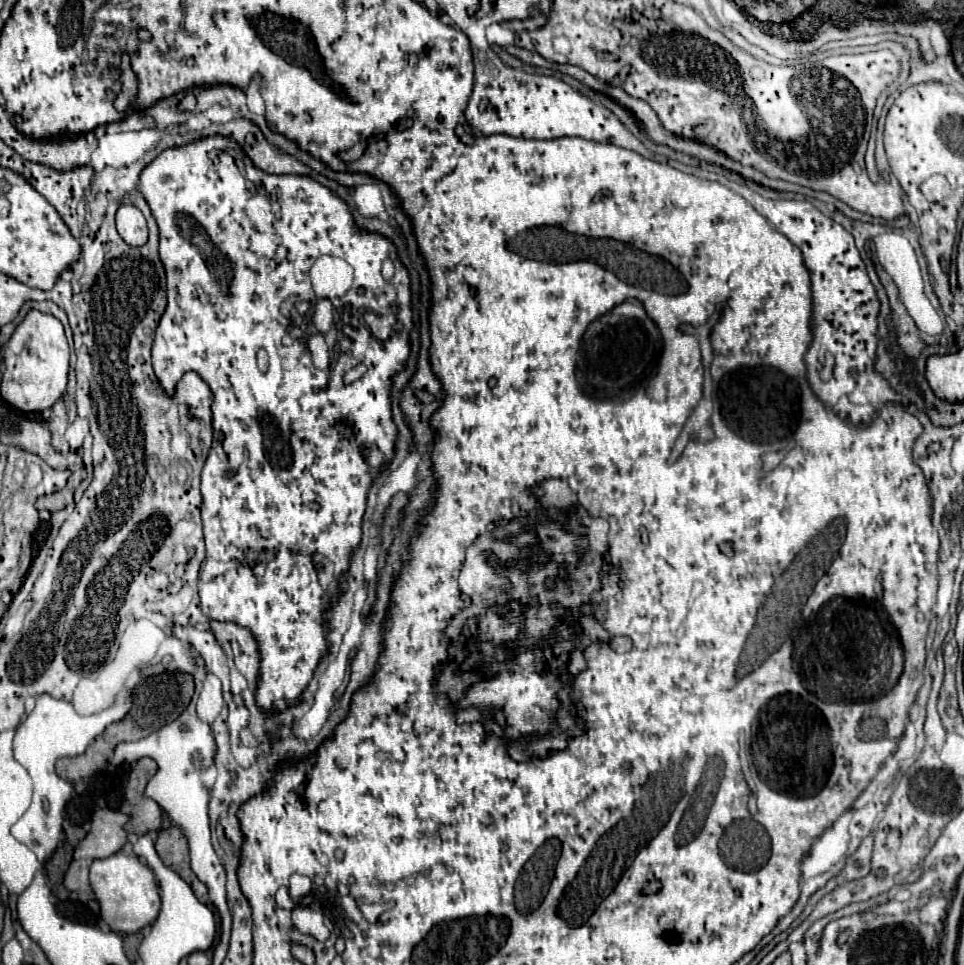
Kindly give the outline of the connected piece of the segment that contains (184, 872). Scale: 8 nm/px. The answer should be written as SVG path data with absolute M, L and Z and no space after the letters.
M172 826L172 828L166 828L166 830L158 832L156 852L160 854L162 862L168 868L176 870L176 874L180 874L180 878L184 878L184 882L188 882L192 886L192 892L196 894L196 898L200 898L200 902L204 902L206 906L210 906L206 886L190 870L188 842L186 842L186 836L182 834L182 830L178 826Z

